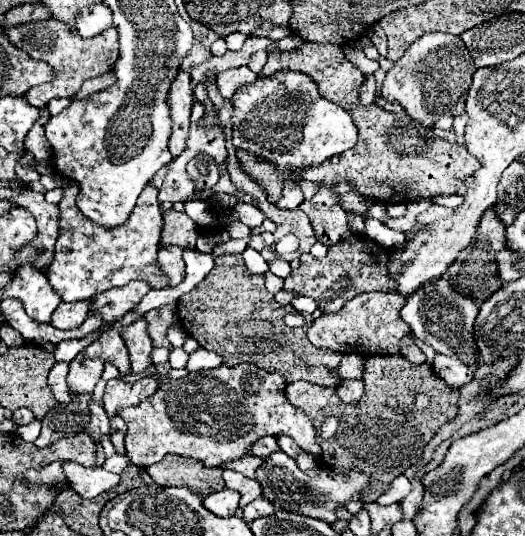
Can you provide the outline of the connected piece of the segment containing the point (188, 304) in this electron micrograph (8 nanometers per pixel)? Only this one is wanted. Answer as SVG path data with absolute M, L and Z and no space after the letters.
M240 254L234 256L222 256L216 260L214 270L188 294L180 296L178 300L178 318L180 324L184 326L184 330L202 346L208 350L218 352L224 362L228 366L234 366L240 362L242 354L244 356L260 356L266 366L266 370L270 372L282 372L282 376L286 378L286 382L294 382L294 380L306 380L306 382L314 382L320 386L338 386L340 378L336 378L330 368L336 368L342 360L340 352L320 352L318 348L314 348L310 344L310 340L306 338L306 330L310 328L312 316L304 316L304 326L302 328L288 328L284 324L284 316L292 314L294 308L288 306L280 306L274 296L264 288L264 276L260 274L248 274L244 260Z

